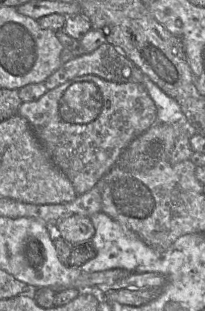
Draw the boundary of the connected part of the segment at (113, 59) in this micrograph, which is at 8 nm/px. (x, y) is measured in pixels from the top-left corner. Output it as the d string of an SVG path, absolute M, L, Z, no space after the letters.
M105 42L91 53L73 58L44 82L47 90L83 75L95 75L114 83L143 83L143 72L120 50Z

